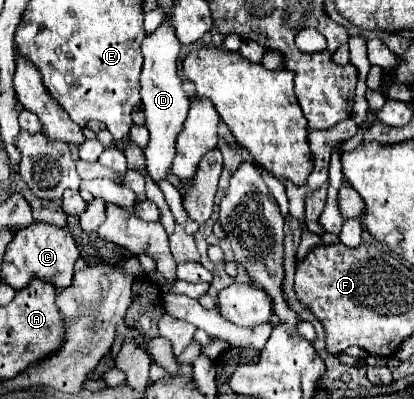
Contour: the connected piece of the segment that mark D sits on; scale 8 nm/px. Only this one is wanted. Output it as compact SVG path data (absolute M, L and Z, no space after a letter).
M163 24L155 30L155 34L145 36L141 44L145 64L141 72L141 98L143 98L143 112L145 112L145 126L149 130L149 142L145 146L145 158L147 158L147 170L155 182L163 180L171 168L171 160L175 156L175 136L179 134L179 128L189 112L189 96L183 90L183 82L177 74L177 58L181 44L171 32L169 24Z

